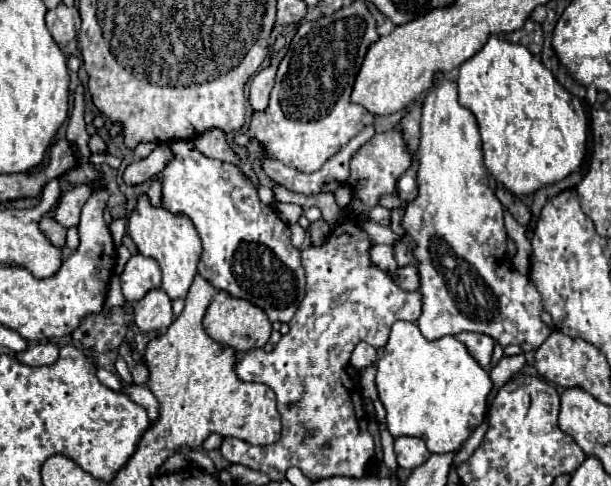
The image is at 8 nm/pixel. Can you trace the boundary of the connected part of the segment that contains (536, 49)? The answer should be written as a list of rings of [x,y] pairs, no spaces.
[[[527,20],[523,28],[509,32],[505,38],[513,44],[523,44],[533,56],[541,54],[541,24],[537,24],[535,20]]]

